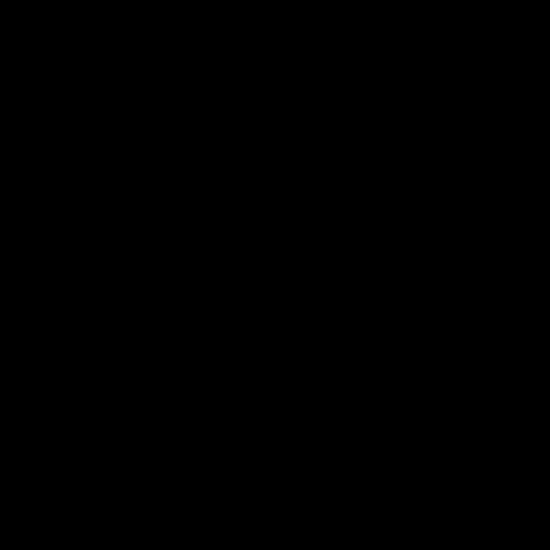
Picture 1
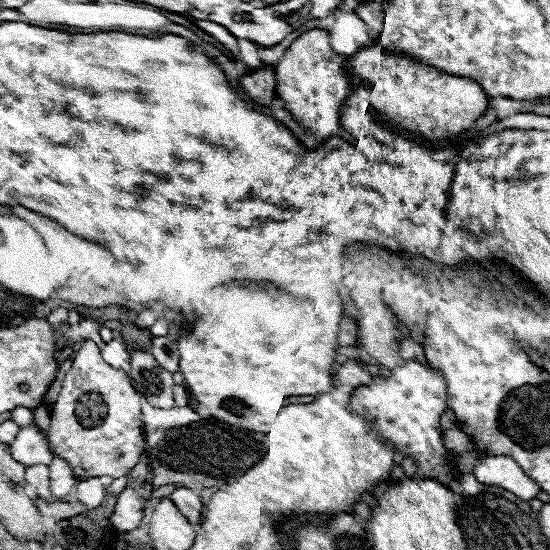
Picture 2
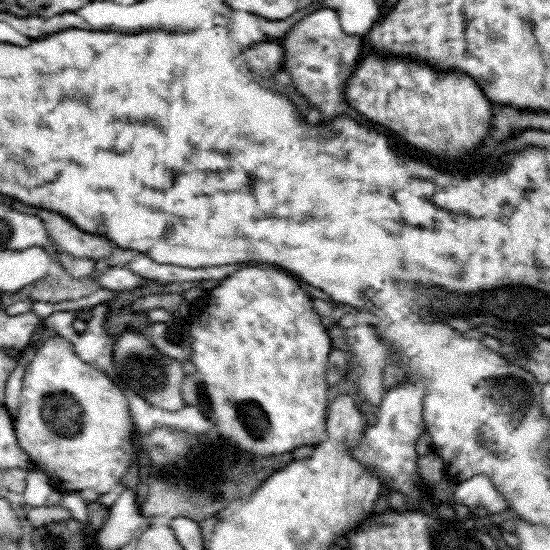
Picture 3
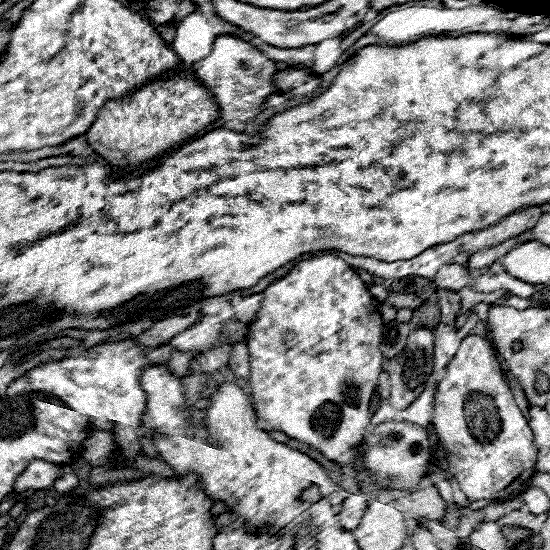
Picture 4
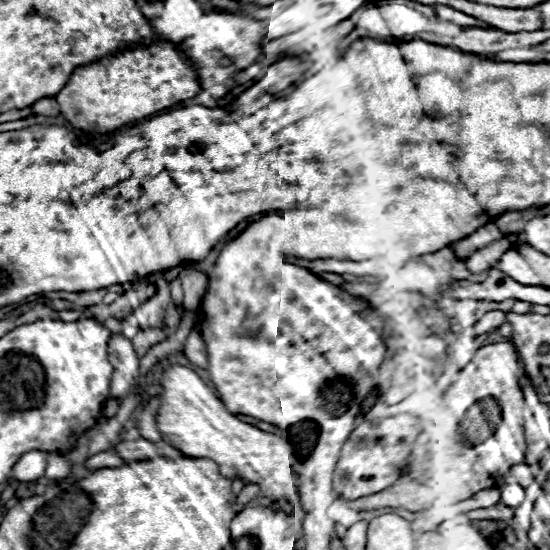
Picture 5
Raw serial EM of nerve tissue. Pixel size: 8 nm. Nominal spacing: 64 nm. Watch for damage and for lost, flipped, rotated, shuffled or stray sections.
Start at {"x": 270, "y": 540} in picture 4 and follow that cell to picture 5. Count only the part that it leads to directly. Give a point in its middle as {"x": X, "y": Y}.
{"x": 262, "y": 546}

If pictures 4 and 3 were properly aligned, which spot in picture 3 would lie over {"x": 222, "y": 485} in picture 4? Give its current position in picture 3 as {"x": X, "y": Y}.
{"x": 331, "y": 514}

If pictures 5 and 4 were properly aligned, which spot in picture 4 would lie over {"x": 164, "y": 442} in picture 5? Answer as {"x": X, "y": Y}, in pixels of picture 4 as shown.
{"x": 156, "y": 450}

